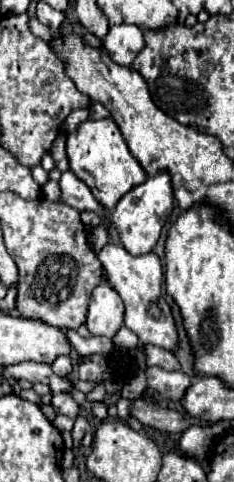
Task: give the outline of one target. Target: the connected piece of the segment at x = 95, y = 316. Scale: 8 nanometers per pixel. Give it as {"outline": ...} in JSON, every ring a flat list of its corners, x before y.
{"outline":[[103,278,89,302,89,316,87,316,87,326,93,336,107,336,113,338,115,332,123,326,123,300,115,292,115,288]]}

